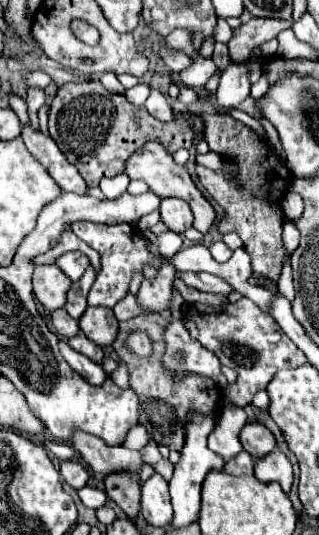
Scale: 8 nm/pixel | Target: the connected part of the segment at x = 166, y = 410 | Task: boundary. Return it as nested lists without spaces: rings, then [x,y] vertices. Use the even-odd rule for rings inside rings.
[[[142,314],[132,320],[126,320],[120,324],[118,338],[114,340],[112,347],[120,356],[120,360],[126,362],[128,374],[130,374],[130,386],[142,402],[140,424],[148,430],[148,434],[152,436],[152,440],[156,444],[166,444],[170,450],[180,450],[182,442],[184,442],[184,424],[186,424],[188,410],[196,408],[200,412],[212,412],[216,408],[218,400],[222,398],[222,390],[218,386],[214,386],[214,382],[210,382],[210,378],[204,378],[200,374],[186,374],[184,378],[174,378],[164,371],[162,367],[162,355],[165,351],[163,332],[168,324],[170,324],[170,314]],[[138,328],[146,330],[150,334],[150,338],[154,340],[154,354],[146,362],[126,354],[126,348],[122,346],[122,342],[126,342],[126,334],[130,334],[132,330],[138,330]]]

